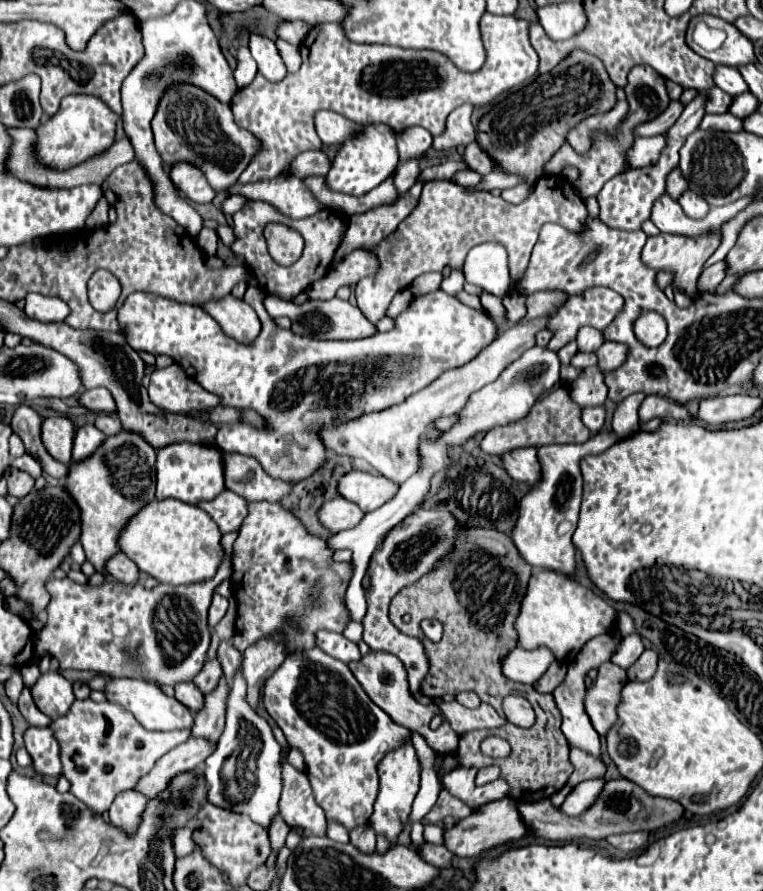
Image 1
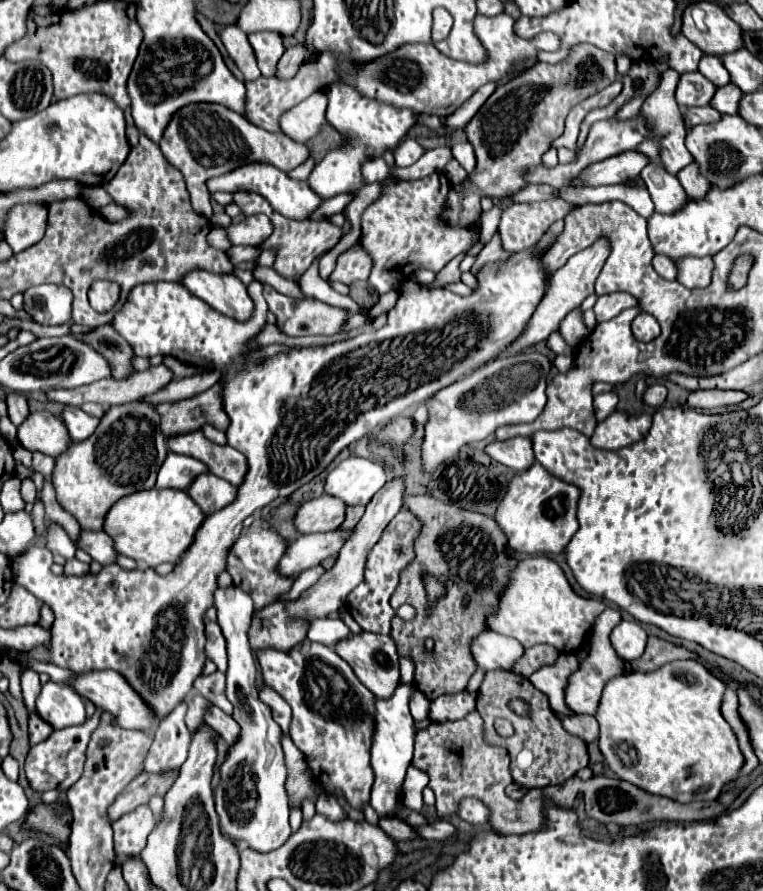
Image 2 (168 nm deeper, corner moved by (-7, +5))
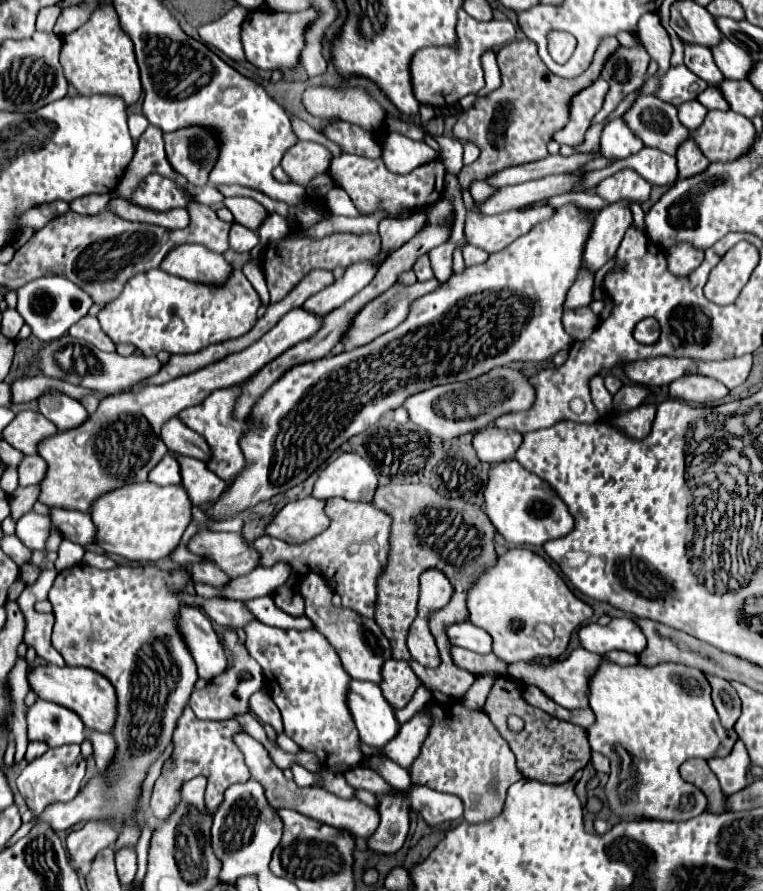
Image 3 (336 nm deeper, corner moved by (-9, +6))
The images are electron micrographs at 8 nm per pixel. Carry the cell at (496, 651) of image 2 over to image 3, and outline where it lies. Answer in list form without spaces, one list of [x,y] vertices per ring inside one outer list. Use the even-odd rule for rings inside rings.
[[[470,621],[460,623],[460,625],[452,625],[448,629],[448,637],[452,639],[454,645],[482,653],[482,655],[492,651],[492,637],[484,629],[472,625]]]

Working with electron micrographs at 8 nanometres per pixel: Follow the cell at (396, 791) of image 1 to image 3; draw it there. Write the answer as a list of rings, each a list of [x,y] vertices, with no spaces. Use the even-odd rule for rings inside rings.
[[[352,681],[348,707],[352,709],[352,717],[362,743],[378,749],[378,753],[372,757],[386,759],[382,749],[400,733],[400,723],[396,719],[396,709],[384,699],[380,687],[374,683]]]

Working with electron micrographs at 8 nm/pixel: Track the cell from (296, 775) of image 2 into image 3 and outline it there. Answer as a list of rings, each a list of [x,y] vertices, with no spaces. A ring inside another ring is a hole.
[[[258,691],[258,693],[254,693],[254,695],[250,697],[250,709],[254,711],[254,715],[256,715],[260,721],[272,725],[276,733],[282,733],[282,731],[284,731],[280,711],[278,711],[278,707],[274,705],[272,697],[268,697],[264,691]]]

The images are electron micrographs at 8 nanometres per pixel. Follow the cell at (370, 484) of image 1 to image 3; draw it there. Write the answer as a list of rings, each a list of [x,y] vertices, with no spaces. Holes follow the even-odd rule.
[[[342,453],[318,477],[312,495],[316,499],[344,497],[348,501],[372,503],[378,489],[378,475],[368,459],[358,453]]]

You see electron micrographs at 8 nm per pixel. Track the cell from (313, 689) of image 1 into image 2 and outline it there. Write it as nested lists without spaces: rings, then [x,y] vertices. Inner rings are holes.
[[[302,640],[288,652],[264,648],[256,650],[256,660],[262,668],[262,676],[268,686],[272,686],[290,706],[292,706],[292,722],[290,722],[290,738],[306,756],[310,770],[316,780],[326,786],[326,790],[342,790],[346,800],[360,808],[370,800],[370,788],[374,784],[374,772],[370,768],[370,746],[374,732],[374,694],[356,680],[352,668],[334,652],[334,648],[326,648],[318,642]]]

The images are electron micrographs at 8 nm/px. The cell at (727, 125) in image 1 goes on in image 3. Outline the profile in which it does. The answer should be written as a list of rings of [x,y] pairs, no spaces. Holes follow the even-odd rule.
[[[688,101],[688,103],[682,103],[678,107],[678,119],[690,129],[694,131],[696,127],[700,127],[704,123],[708,115],[708,109],[700,103],[700,101]]]

